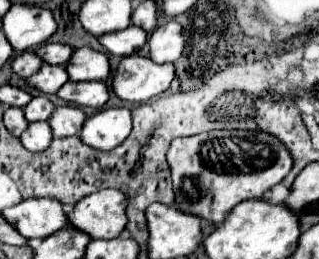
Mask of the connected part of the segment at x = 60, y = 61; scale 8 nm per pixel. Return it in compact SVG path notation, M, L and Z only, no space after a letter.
M46 43L34 49L34 53L48 65L64 65L64 61L68 61L72 51L74 49L70 45L62 45L62 43Z

